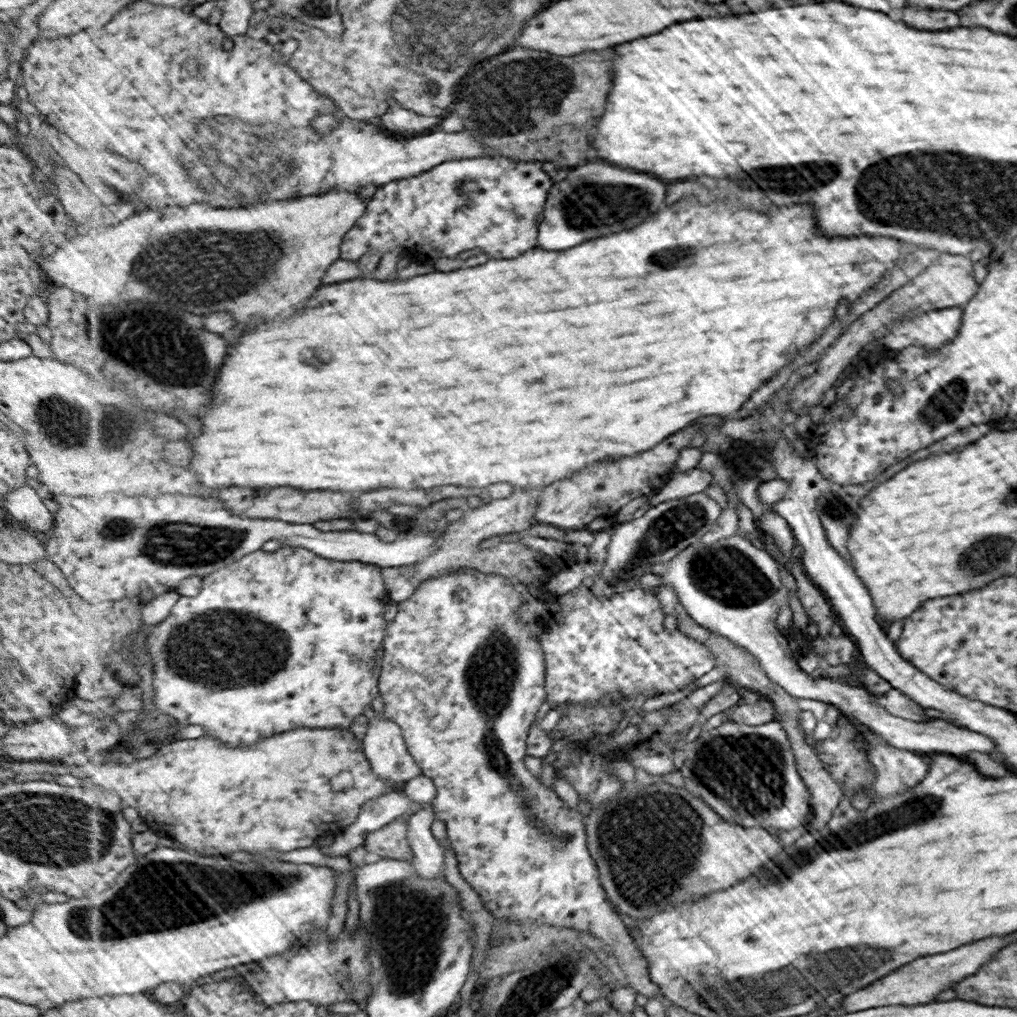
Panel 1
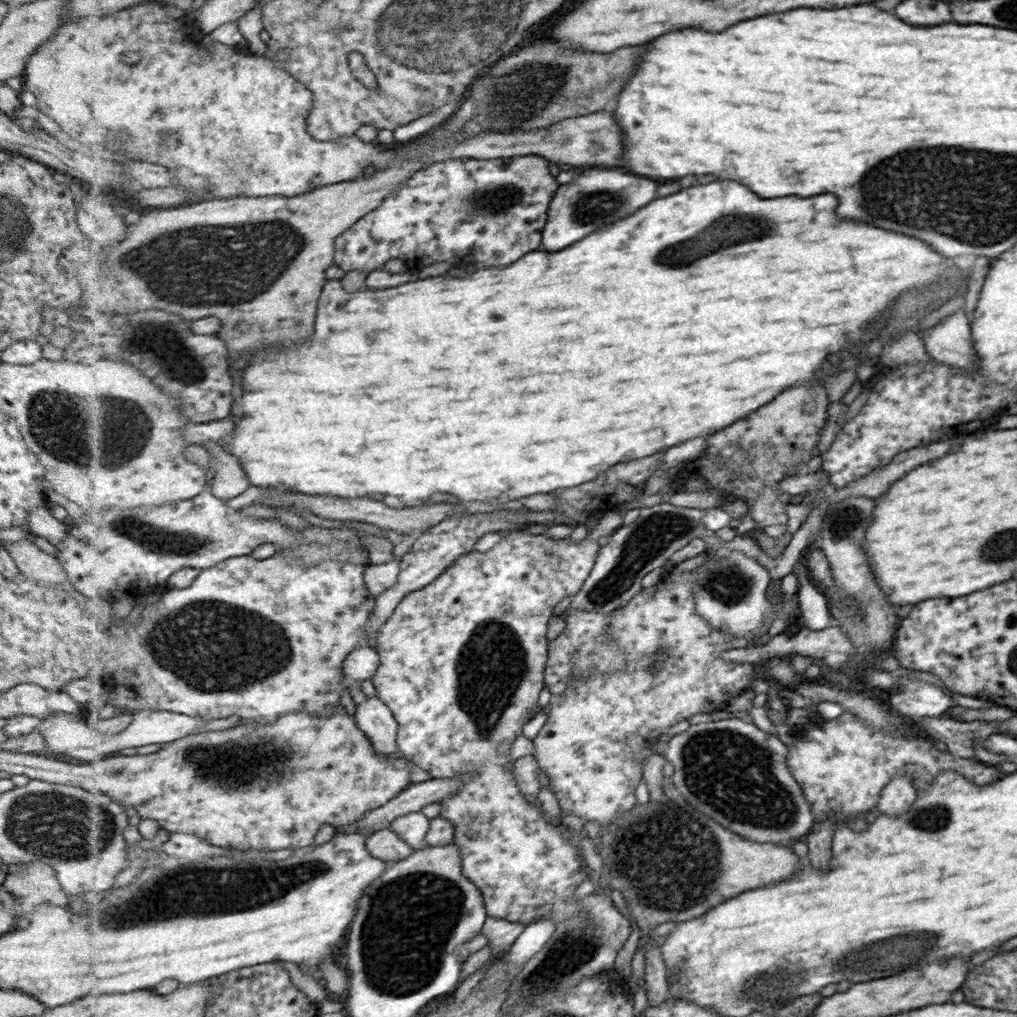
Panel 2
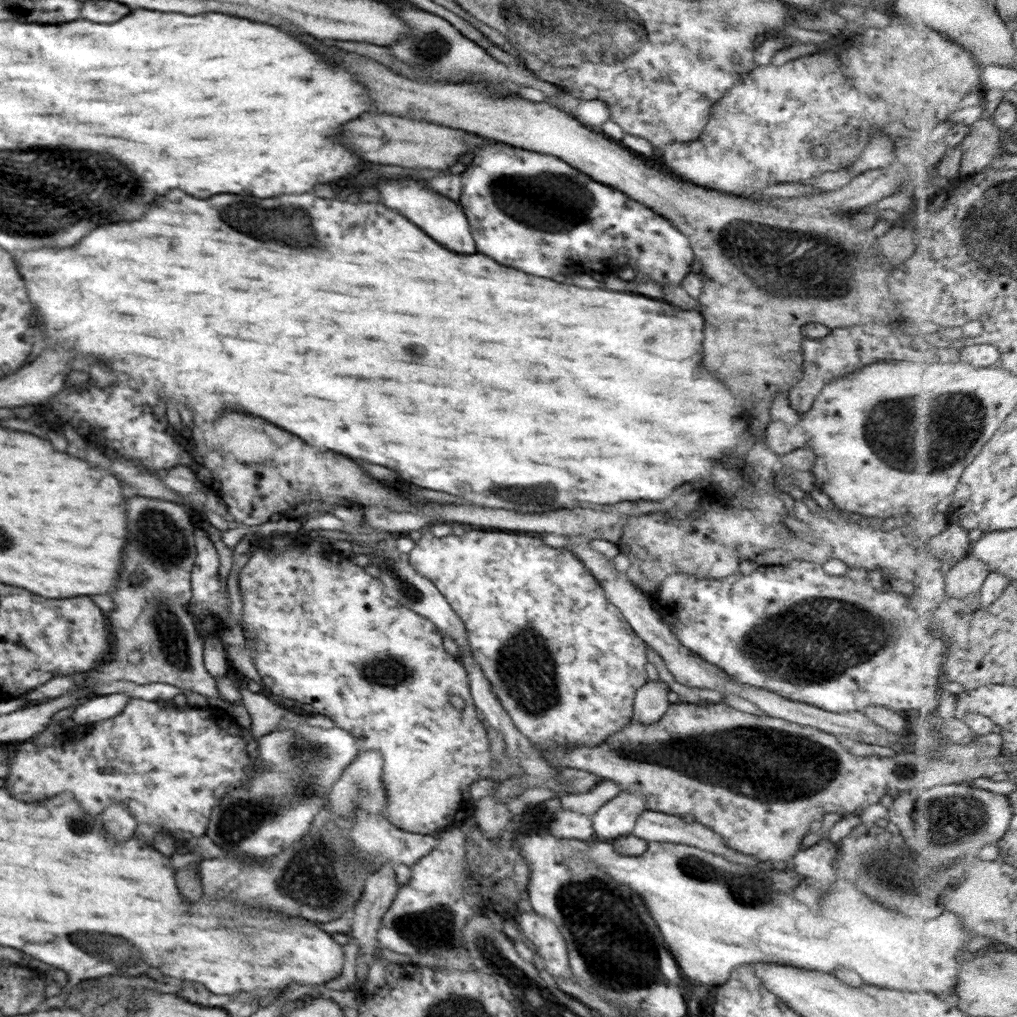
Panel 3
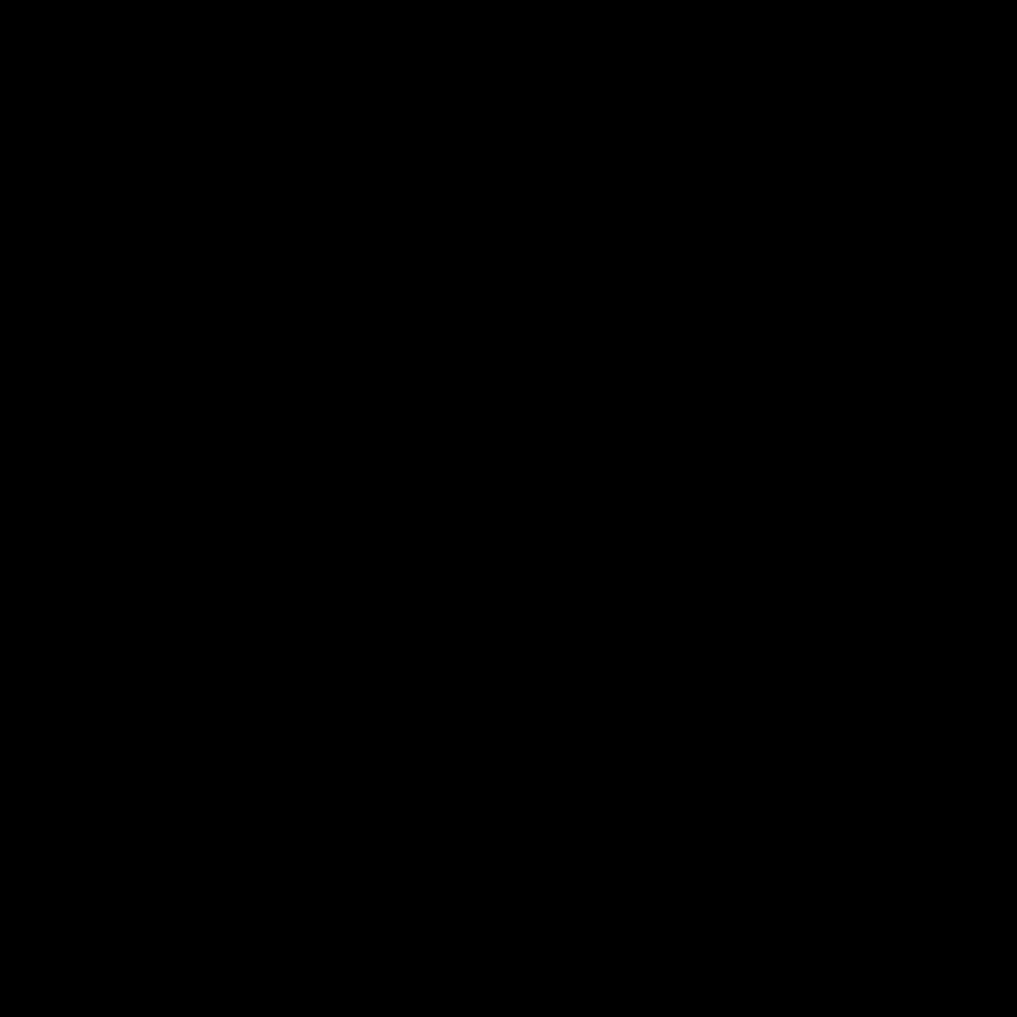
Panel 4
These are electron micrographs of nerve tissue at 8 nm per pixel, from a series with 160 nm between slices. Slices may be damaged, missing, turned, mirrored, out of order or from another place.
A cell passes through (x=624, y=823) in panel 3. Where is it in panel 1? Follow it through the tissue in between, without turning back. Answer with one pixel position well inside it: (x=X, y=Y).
(x=430, y=857)

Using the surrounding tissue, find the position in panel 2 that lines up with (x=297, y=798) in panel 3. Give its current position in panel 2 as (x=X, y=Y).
(x=719, y=798)

